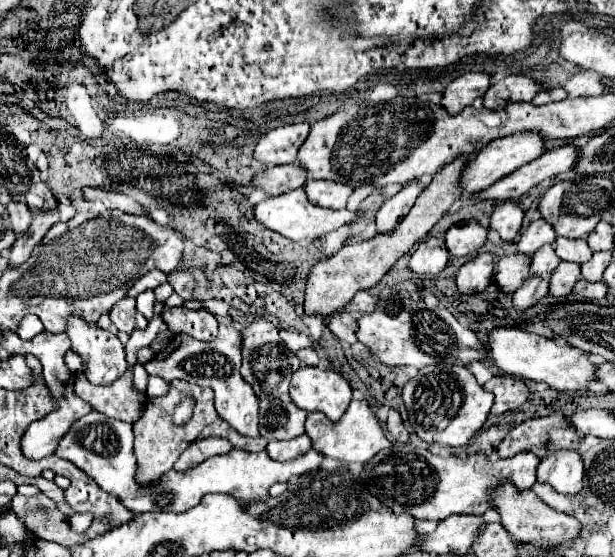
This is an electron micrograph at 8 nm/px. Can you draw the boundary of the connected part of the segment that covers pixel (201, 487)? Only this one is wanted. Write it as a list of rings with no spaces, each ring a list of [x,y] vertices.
[[[91,411],[85,417],[81,417],[79,421],[75,421],[75,425],[71,425],[71,429],[65,433],[65,437],[59,441],[55,455],[61,459],[71,461],[73,465],[77,465],[79,469],[83,469],[89,477],[93,477],[97,481],[97,485],[113,495],[117,495],[117,499],[135,513],[147,513],[147,511],[173,511],[173,513],[183,513],[195,505],[199,505],[199,501],[209,495],[209,493],[225,493],[231,495],[239,501],[239,505],[247,507],[253,505],[257,501],[265,501],[269,497],[269,487],[277,481],[289,481],[291,477],[299,477],[305,473],[311,473],[313,469],[319,467],[323,455],[315,453],[315,449],[309,449],[305,455],[287,461],[287,463],[279,463],[269,459],[269,455],[265,451],[259,453],[247,453],[241,449],[233,449],[227,455],[217,455],[211,457],[207,461],[203,461],[201,465],[187,469],[187,471],[175,471],[171,469],[169,473],[165,473],[159,483],[141,489],[139,485],[135,485],[135,455],[133,455],[133,431],[129,423],[111,419],[103,413]]]

